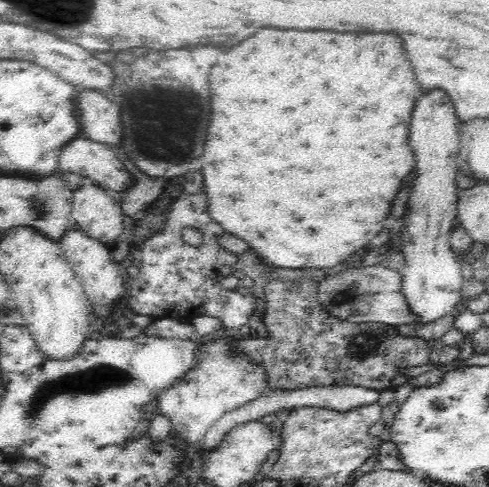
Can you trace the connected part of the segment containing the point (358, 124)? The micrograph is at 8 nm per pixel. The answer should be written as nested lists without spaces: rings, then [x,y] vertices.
[[[263,28],[259,30],[255,36],[239,42],[237,46],[229,48],[227,52],[223,52],[217,60],[217,64],[213,66],[211,74],[209,74],[209,84],[211,84],[211,106],[213,106],[213,112],[211,112],[211,120],[209,120],[209,134],[207,134],[207,142],[205,142],[205,152],[200,156],[197,166],[199,166],[204,176],[204,193],[208,198],[208,211],[211,218],[217,222],[217,224],[223,227],[224,232],[231,233],[249,244],[255,251],[255,258],[263,264],[269,266],[283,266],[283,268],[319,268],[324,269],[325,266],[335,266],[342,264],[345,258],[349,258],[349,254],[355,254],[355,250],[359,250],[361,246],[369,244],[381,228],[386,228],[386,225],[390,222],[387,220],[387,214],[389,214],[389,208],[391,208],[391,200],[397,198],[399,194],[399,186],[403,179],[411,174],[414,174],[415,157],[414,152],[409,150],[405,138],[407,138],[407,126],[409,126],[409,120],[411,120],[411,112],[413,112],[413,106],[415,106],[415,100],[417,100],[417,82],[415,82],[415,76],[411,70],[411,64],[405,56],[405,50],[403,50],[403,40],[397,36],[397,34],[391,34],[391,32],[331,32],[331,30],[277,30],[277,28]]]

